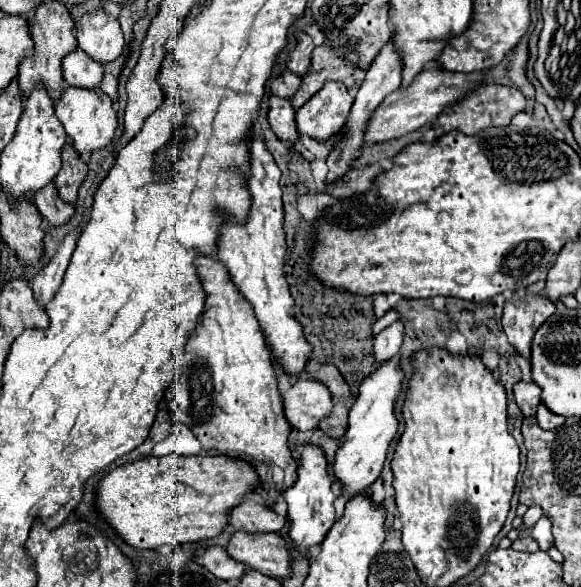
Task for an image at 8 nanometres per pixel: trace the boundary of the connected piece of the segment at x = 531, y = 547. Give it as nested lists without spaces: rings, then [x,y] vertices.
[[[522,537],[522,539],[516,539],[512,543],[512,549],[516,551],[528,551],[528,553],[534,553],[538,549],[538,543],[532,539],[532,537]]]

